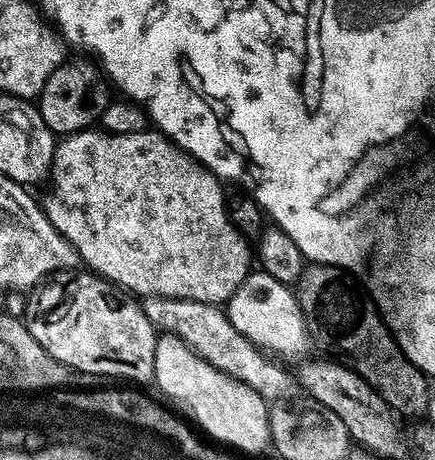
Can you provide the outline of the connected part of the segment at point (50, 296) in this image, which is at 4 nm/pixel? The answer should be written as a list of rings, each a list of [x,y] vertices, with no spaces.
[[[68,280],[65,284],[48,282],[27,297],[22,319],[29,334],[59,364],[64,364],[73,373],[85,372],[88,376],[105,376],[108,380],[129,380],[129,385],[144,386],[152,380],[152,357],[150,344],[144,341],[136,324],[116,304],[108,301],[108,296],[96,284],[88,280]]]

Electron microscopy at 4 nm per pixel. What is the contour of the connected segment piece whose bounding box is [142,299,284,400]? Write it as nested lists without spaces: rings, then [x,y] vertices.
[[[145,299],[142,305],[145,318],[157,328],[157,333],[167,334],[180,341],[197,359],[204,360],[224,377],[243,384],[260,398],[265,396],[272,400],[283,394],[284,384],[278,380],[277,372],[270,366],[271,361],[231,328],[217,305],[164,299]]]

